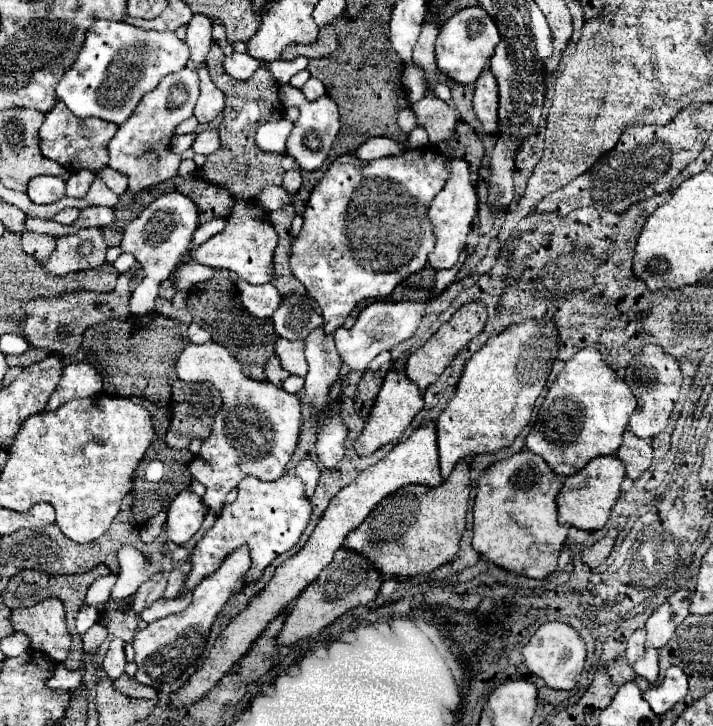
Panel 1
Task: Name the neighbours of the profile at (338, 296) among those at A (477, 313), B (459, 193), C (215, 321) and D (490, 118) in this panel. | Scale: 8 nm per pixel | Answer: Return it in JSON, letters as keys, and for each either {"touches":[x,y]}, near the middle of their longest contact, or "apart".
{"A":"apart","B":{"touches":[429,206]},"C":"apart","D":"apart"}

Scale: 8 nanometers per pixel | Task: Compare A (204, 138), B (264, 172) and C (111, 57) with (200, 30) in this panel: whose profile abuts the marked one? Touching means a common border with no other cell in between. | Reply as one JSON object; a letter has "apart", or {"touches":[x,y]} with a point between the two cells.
{"A":"apart","B":{"touches":[208,53]},"C":{"touches":[189,51]}}

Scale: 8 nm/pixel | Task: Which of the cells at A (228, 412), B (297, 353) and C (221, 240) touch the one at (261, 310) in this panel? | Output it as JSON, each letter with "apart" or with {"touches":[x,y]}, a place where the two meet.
{"A":"apart","B":"apart","C":{"touches":[252,283]}}

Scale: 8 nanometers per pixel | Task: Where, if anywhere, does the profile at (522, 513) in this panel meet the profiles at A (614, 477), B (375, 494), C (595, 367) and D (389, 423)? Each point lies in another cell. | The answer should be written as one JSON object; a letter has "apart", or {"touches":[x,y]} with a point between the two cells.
{"A":{"touches":[556,507]},"B":"apart","C":{"touches":[545,461]},"D":"apart"}

